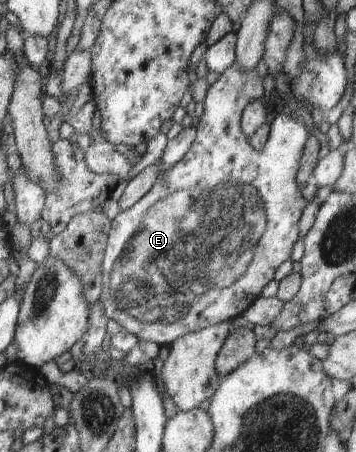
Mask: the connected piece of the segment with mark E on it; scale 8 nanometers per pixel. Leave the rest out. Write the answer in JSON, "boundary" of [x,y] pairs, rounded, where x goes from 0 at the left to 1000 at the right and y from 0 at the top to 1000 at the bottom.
{"boundary":[[[649,139],[649,148],[632,153],[576,206],[576,219],[570,219],[573,246],[551,281],[548,312],[539,316],[537,330],[520,338],[520,347],[508,356],[497,356],[480,374],[463,374],[458,383],[452,383],[452,356],[447,354],[441,358],[447,363],[447,392],[441,392],[441,400],[424,414],[419,427],[410,427],[402,440],[390,440],[379,454],[337,467],[309,489],[292,571],[284,577],[289,604],[284,675],[289,675],[289,688],[295,688],[303,706],[329,710],[346,723],[346,730],[371,737],[390,752],[441,759],[447,765],[478,765],[492,750],[503,750],[525,737],[565,732],[565,728],[610,719],[610,715],[649,712],[666,699],[677,699],[694,679],[705,679],[705,673],[733,653],[744,631],[767,617],[778,591],[817,569],[823,540],[840,527],[840,485],[846,485],[848,467],[860,454],[857,438],[851,438],[846,425],[834,423],[831,387],[871,294],[846,263],[829,263],[829,259],[817,259],[817,252],[778,252],[758,274],[758,294],[744,325],[733,334],[711,330],[677,285],[671,252],[674,241],[691,232],[697,217],[733,212],[736,201],[736,173],[728,170],[716,153],[711,157],[677,157],[660,139]]]}

